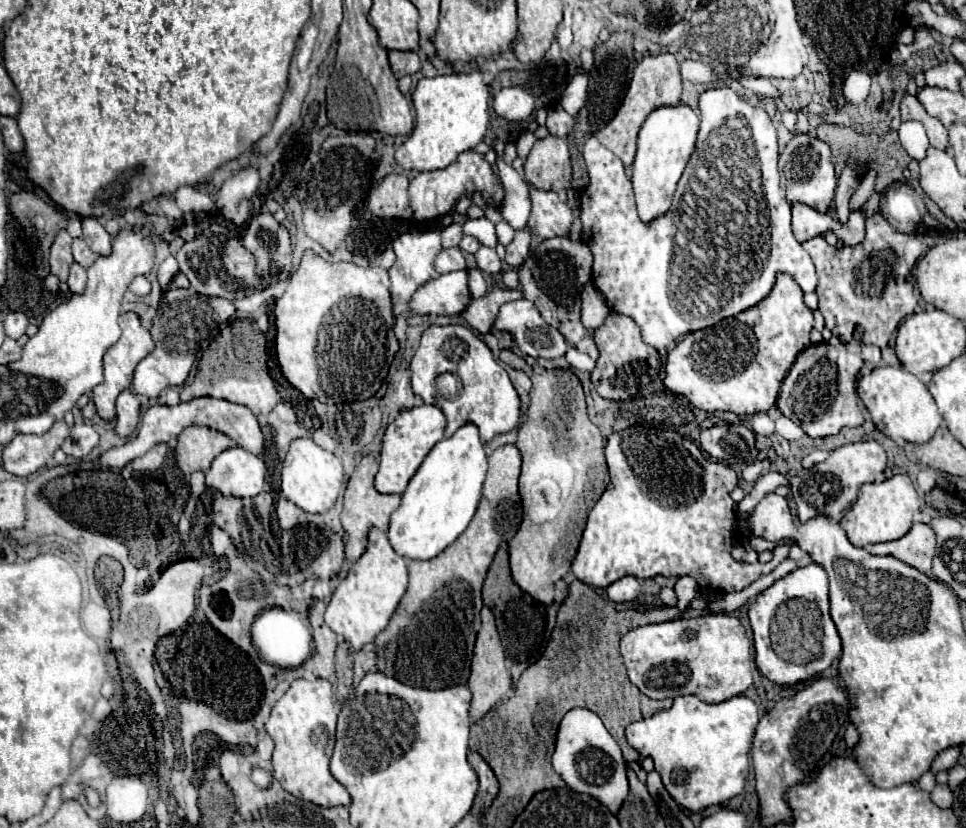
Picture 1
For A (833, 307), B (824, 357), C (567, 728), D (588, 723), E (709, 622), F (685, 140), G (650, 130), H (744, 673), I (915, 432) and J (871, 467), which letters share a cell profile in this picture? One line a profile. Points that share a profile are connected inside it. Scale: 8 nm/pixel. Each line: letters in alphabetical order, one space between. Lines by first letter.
A
B
C D
E H
F G
I
J

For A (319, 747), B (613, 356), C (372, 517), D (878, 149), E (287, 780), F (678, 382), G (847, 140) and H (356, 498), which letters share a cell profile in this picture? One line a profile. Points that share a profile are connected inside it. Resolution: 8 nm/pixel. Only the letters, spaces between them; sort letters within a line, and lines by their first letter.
A E
B
C H
D G
F

